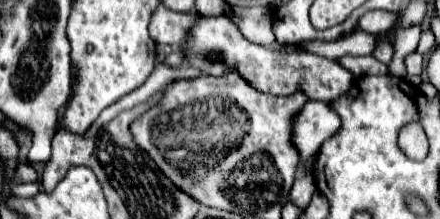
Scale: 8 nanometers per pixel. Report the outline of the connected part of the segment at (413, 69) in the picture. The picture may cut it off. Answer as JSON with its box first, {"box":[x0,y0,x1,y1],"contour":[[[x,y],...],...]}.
{"box":[406,53,422,75],"contour":[[[412,53],[406,57],[406,69],[408,75],[420,75],[422,71],[422,55],[420,53]]]}

